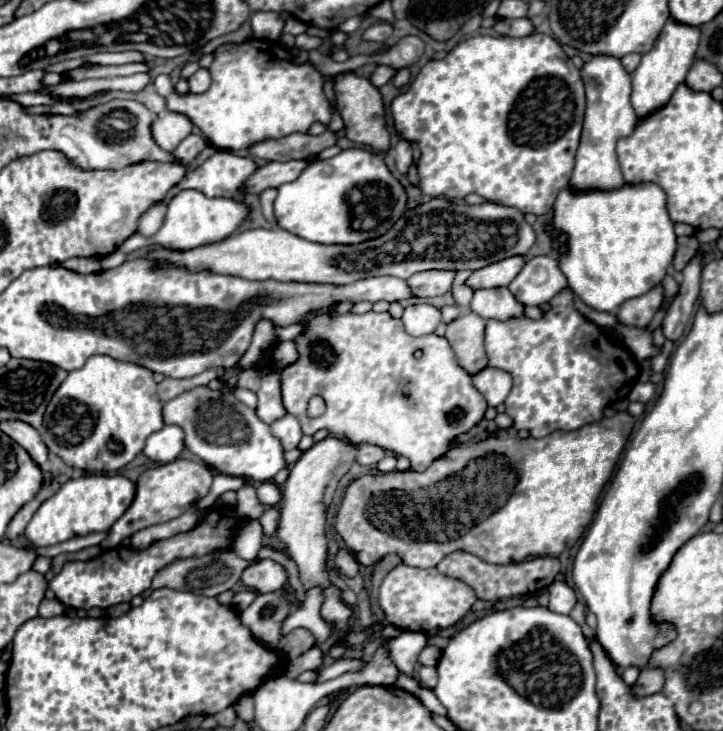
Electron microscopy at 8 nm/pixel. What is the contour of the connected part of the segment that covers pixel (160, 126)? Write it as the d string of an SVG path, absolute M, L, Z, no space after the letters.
M161 112L155 122L151 124L151 132L153 132L153 138L155 142L167 150L167 152L173 152L173 148L177 148L177 144L189 136L193 130L193 124L191 120L185 116L185 114L179 114L179 112Z

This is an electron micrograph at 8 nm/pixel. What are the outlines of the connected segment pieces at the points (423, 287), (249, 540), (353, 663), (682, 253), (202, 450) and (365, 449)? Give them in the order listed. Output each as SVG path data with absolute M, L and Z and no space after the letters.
M419 272L407 280L415 298L433 298L449 292L455 272Z
M259 520L243 522L237 528L233 542L231 542L231 550L245 560L255 560L261 546L263 546L263 528Z
M341 658L341 660L335 660L329 666L319 668L317 670L317 682L327 682L327 680L333 680L333 678L341 676L343 672L353 672L353 670L361 670L361 668L363 668L363 660Z
M685 236L685 238L677 238L677 252L675 252L675 258L673 258L673 266L677 272L683 270L683 266L695 256L699 244L697 244L697 238L693 236Z
M207 386L193 388L165 402L163 420L181 426L185 432L185 446L219 474L251 482L269 482L279 470L287 468L285 450L279 438L275 438L269 426L257 418L255 410L241 404L233 394L223 396L219 390L209 390Z
M361 444L357 448L357 456L355 456L355 462L361 464L361 466L369 466L369 468L375 468L375 464L385 456L387 452L383 448L377 448L377 446L371 446L371 444Z

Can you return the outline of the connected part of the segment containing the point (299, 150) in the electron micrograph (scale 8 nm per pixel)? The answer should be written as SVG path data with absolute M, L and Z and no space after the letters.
M325 132L321 136L309 136L309 134L289 134L279 140L265 140L261 144L255 144L251 154L265 160L277 160L277 162L289 162L289 160L303 160L309 154L317 156L323 148L335 144L335 134Z

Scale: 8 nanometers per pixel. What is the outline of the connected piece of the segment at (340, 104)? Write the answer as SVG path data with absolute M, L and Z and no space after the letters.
M341 72L333 78L335 96L337 96L337 108L345 124L345 136L359 144L369 144L375 150L387 150L389 146L389 132L385 128L385 108L379 90L363 76L357 76L355 72Z

